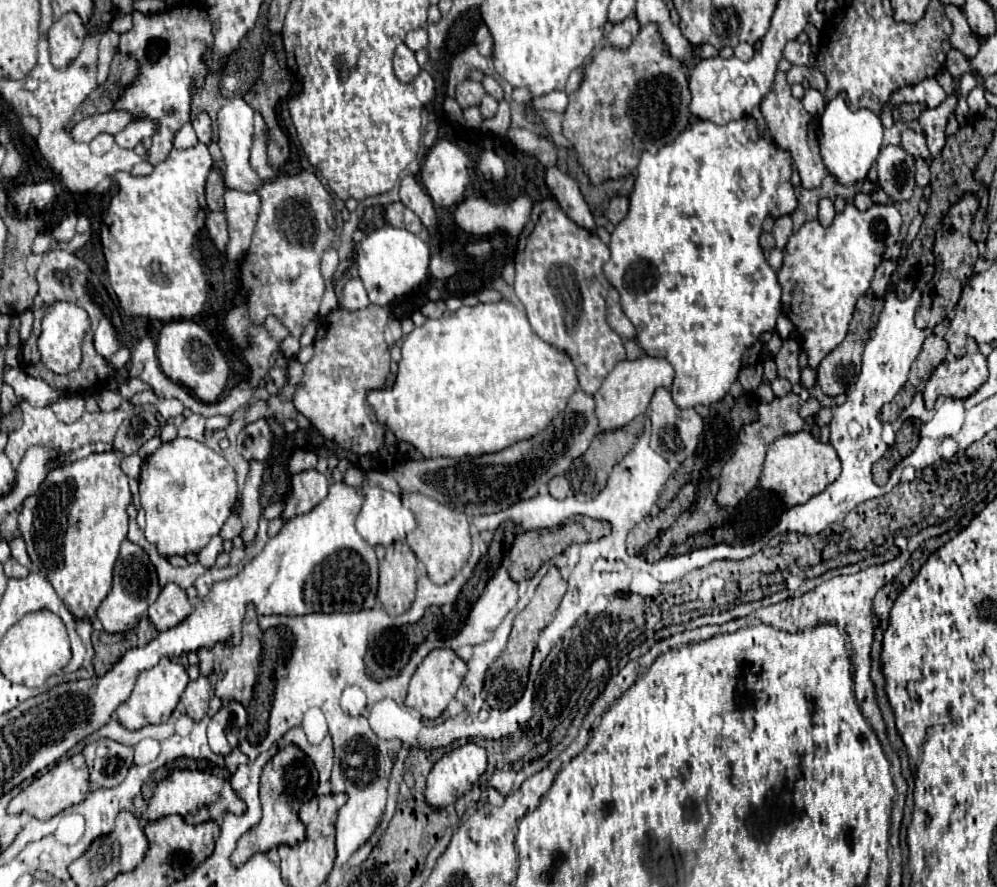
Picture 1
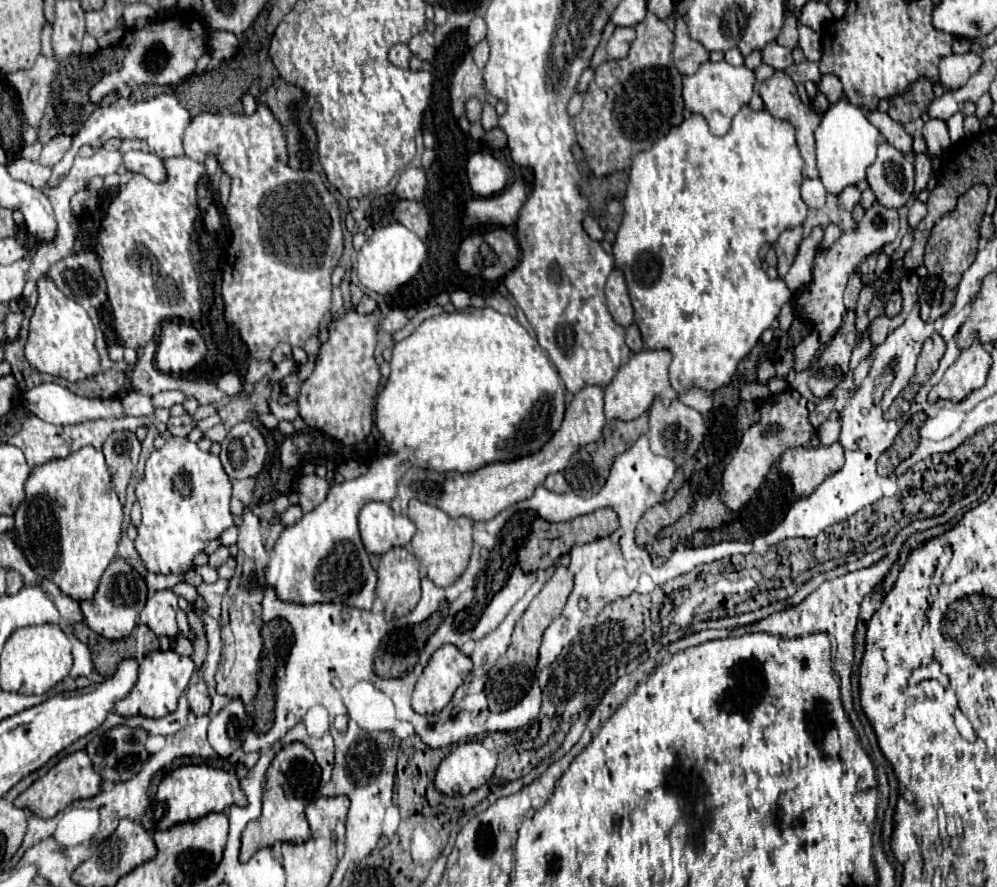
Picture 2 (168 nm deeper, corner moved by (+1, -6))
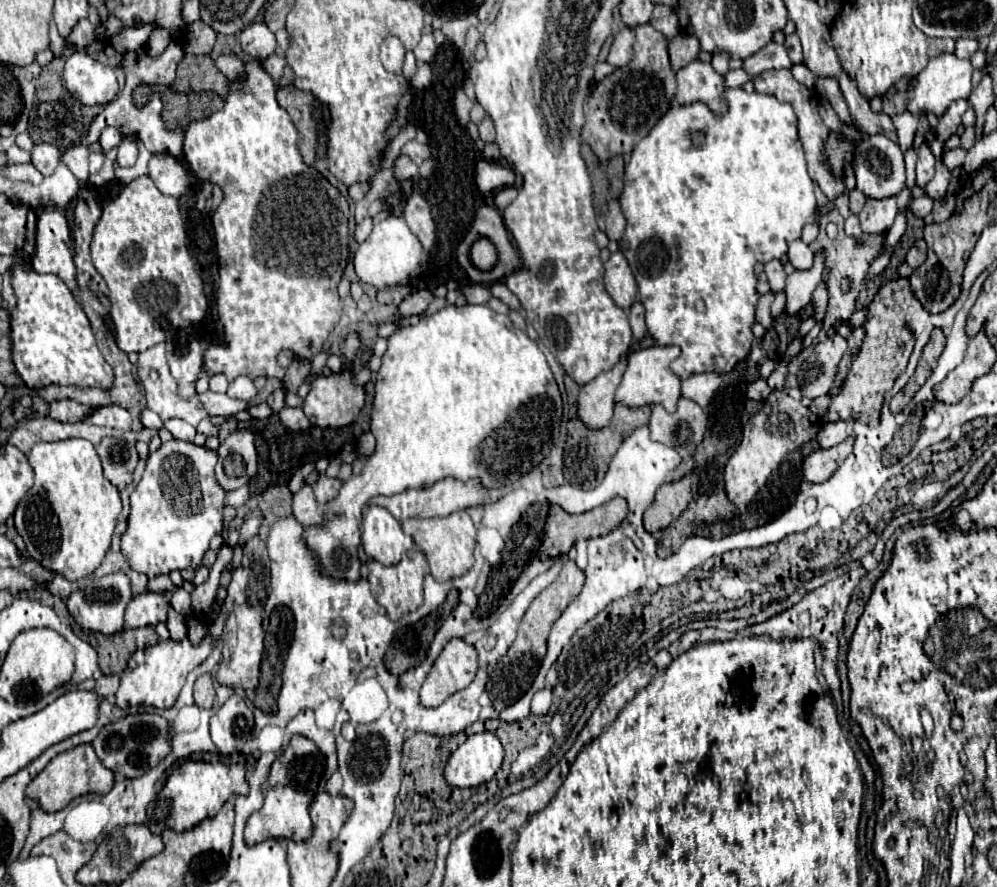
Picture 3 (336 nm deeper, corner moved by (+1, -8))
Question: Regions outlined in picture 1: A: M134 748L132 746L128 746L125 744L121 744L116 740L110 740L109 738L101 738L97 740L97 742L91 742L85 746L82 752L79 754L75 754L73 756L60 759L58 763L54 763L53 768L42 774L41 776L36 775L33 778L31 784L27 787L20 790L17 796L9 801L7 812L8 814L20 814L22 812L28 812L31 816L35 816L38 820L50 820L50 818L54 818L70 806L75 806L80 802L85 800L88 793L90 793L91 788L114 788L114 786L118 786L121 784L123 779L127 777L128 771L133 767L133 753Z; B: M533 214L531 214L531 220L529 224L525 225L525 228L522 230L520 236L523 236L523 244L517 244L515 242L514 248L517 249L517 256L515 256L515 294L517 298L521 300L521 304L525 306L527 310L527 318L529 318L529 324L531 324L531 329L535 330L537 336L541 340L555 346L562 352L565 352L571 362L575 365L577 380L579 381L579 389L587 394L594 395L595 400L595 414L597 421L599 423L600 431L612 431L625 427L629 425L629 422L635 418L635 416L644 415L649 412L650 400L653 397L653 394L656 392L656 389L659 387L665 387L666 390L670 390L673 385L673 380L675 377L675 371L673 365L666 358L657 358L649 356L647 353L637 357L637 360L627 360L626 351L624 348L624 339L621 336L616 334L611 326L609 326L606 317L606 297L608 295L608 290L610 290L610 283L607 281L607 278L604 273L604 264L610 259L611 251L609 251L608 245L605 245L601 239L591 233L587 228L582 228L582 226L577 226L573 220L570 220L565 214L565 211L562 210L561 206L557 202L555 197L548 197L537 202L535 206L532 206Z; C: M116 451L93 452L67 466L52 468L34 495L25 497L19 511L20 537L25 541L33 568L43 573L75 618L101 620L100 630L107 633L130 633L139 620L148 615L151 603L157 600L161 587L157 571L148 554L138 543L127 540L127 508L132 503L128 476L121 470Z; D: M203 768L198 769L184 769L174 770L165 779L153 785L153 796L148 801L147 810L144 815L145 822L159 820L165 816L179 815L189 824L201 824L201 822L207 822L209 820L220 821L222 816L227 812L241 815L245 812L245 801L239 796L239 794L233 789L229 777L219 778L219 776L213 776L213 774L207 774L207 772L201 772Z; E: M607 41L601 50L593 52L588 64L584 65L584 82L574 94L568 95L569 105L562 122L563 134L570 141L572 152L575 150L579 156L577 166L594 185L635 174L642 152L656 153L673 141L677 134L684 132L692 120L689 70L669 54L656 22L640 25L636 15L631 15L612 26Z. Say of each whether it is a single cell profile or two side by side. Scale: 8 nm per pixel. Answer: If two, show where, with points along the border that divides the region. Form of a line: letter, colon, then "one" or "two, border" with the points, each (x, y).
A: two, border (82, 752), (88, 769), (91, 786)
B: two, border (626, 359), (621, 360), (608, 373), (594, 394)
C: two, border (126, 539), (119, 546), (118, 555), (112, 569), (111, 585), (96, 608), (95, 619)
D: one
E: two, border (640, 25), (635, 37), (626, 48), (621, 49), (607, 42)

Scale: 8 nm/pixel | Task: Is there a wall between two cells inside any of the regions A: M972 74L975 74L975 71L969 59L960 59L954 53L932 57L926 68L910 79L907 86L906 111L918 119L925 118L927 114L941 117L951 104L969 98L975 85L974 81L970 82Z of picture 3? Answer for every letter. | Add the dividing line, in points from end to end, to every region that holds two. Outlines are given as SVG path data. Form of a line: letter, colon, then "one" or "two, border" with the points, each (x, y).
A: one

